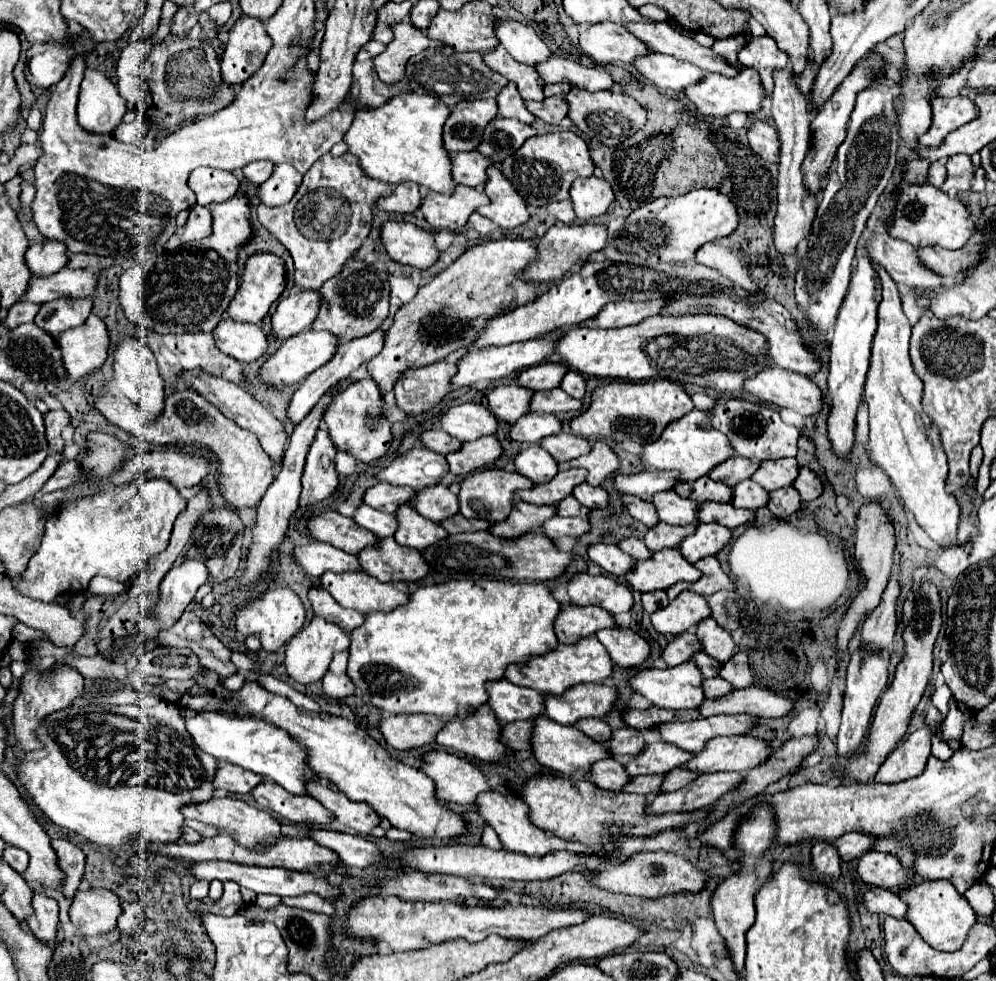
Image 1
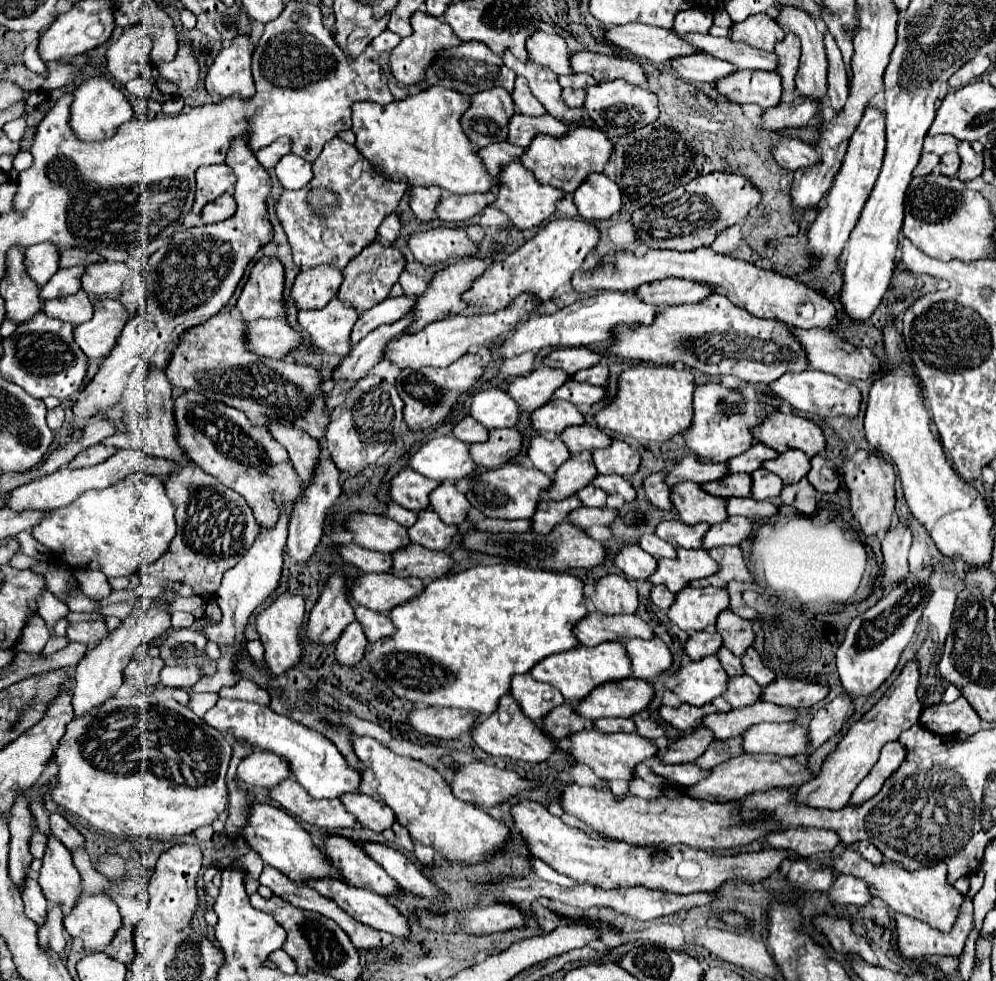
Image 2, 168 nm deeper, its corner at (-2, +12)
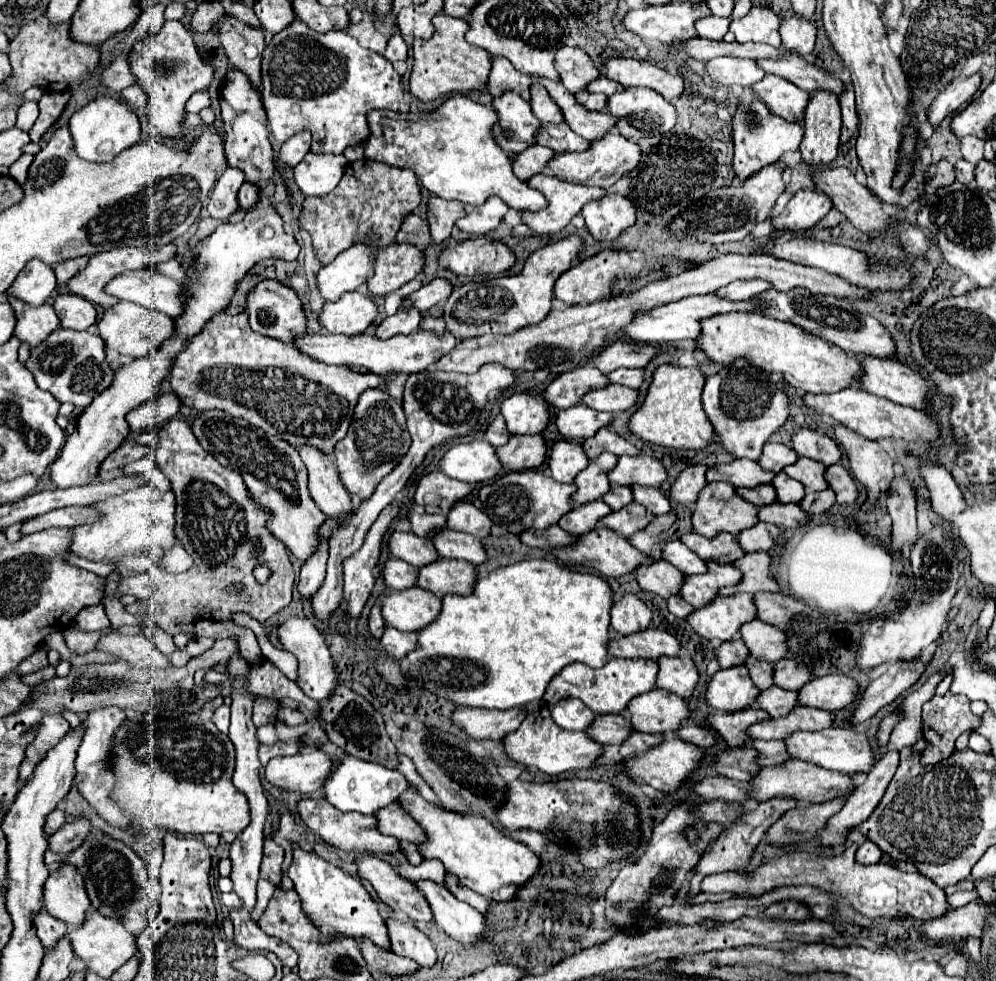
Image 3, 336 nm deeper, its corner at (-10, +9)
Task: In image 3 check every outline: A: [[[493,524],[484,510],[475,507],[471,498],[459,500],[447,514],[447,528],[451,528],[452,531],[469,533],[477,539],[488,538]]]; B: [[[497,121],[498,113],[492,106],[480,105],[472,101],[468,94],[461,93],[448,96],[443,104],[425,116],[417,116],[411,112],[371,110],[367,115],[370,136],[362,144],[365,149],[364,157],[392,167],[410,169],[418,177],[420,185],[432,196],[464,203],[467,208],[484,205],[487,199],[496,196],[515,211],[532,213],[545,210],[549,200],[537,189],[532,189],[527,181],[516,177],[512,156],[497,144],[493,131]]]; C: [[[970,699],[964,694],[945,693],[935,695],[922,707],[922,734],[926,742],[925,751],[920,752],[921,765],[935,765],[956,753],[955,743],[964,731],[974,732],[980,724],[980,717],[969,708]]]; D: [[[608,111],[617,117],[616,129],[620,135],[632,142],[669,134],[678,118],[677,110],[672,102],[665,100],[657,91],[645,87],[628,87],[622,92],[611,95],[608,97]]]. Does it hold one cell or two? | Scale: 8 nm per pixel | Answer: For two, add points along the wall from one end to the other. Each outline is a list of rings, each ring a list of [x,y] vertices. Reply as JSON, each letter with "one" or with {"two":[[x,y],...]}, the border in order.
{"A":"one","B":"one","C":"one","D":"one"}

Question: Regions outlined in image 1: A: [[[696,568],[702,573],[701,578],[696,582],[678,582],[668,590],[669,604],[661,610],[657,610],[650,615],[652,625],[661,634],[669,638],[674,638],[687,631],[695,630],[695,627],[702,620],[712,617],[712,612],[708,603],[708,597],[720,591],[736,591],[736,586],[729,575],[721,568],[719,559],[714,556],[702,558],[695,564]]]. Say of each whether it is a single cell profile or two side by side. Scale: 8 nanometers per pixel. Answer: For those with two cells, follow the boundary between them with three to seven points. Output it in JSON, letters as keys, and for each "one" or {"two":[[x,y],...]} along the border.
{"A":{"two":[[707,597],[695,591],[685,590],[681,591],[670,601]]}}

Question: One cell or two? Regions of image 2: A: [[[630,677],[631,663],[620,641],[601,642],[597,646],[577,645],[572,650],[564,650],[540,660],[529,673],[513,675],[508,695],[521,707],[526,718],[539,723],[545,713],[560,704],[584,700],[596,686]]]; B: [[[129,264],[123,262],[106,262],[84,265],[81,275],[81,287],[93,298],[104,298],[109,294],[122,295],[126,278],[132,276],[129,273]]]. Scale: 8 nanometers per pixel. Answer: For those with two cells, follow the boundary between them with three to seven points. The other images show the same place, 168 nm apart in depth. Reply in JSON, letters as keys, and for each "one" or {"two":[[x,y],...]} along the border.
{"A":{"two":[[527,673],[538,681],[552,685],[566,700]]},"B":"one"}

